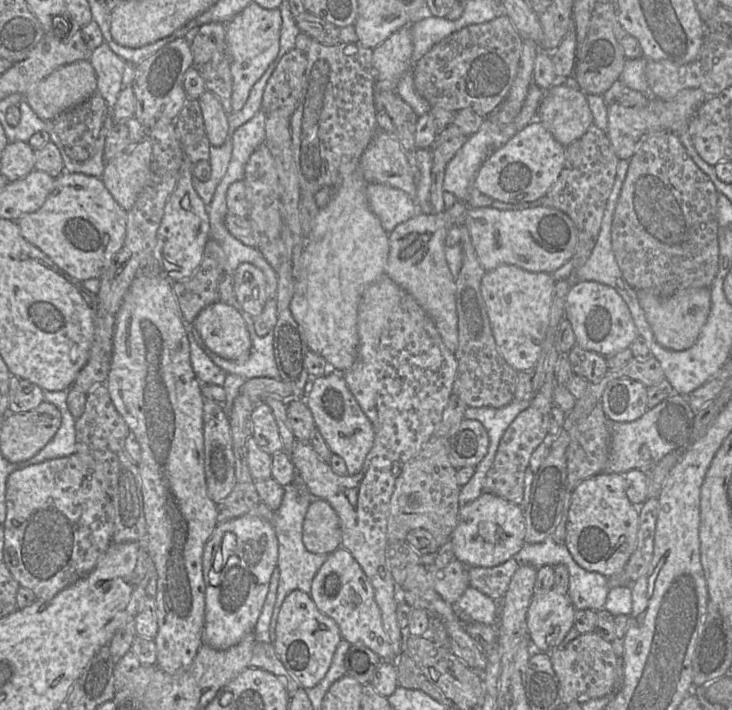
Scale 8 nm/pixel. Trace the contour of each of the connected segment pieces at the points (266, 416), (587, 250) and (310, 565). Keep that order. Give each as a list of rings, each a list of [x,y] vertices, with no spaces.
[[[256,403],[250,419],[253,424],[253,437],[262,449],[270,455],[285,451],[276,420],[266,403]]]
[[[592,125],[586,133],[566,147],[564,168],[552,188],[528,207],[556,208],[567,214],[577,229],[577,244],[573,257],[552,275],[555,281],[568,279],[589,259],[597,242],[602,218],[612,191],[619,158],[615,154],[608,134]]]
[[[294,481],[292,484],[285,486],[281,505],[274,511],[273,526],[279,544],[277,563],[277,568],[279,569],[279,583],[269,629],[271,642],[273,642],[276,635],[277,618],[285,598],[293,590],[300,590],[310,594],[312,581],[315,575],[330,556],[330,554],[314,554],[308,551],[303,544],[303,522],[312,499],[314,498],[310,493],[302,493],[297,482]]]

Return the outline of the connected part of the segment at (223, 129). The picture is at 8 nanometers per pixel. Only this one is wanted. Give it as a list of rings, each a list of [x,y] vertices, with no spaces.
[[[205,90],[198,99],[207,138],[212,146],[222,145],[228,134],[229,116],[224,112],[219,99]]]

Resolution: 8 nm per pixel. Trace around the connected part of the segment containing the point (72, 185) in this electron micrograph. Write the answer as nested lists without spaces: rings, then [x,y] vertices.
[[[63,171],[44,204],[17,221],[22,236],[45,253],[60,269],[83,282],[100,278],[121,249],[127,211],[113,198],[99,177]]]

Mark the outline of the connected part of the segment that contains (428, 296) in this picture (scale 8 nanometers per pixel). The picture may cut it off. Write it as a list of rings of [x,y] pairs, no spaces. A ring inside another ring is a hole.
[[[456,201],[441,213],[420,213],[399,224],[389,233],[386,274],[408,292],[434,322],[443,343],[454,354],[458,346],[456,282],[445,256],[445,240],[452,226],[460,226],[468,205]]]

